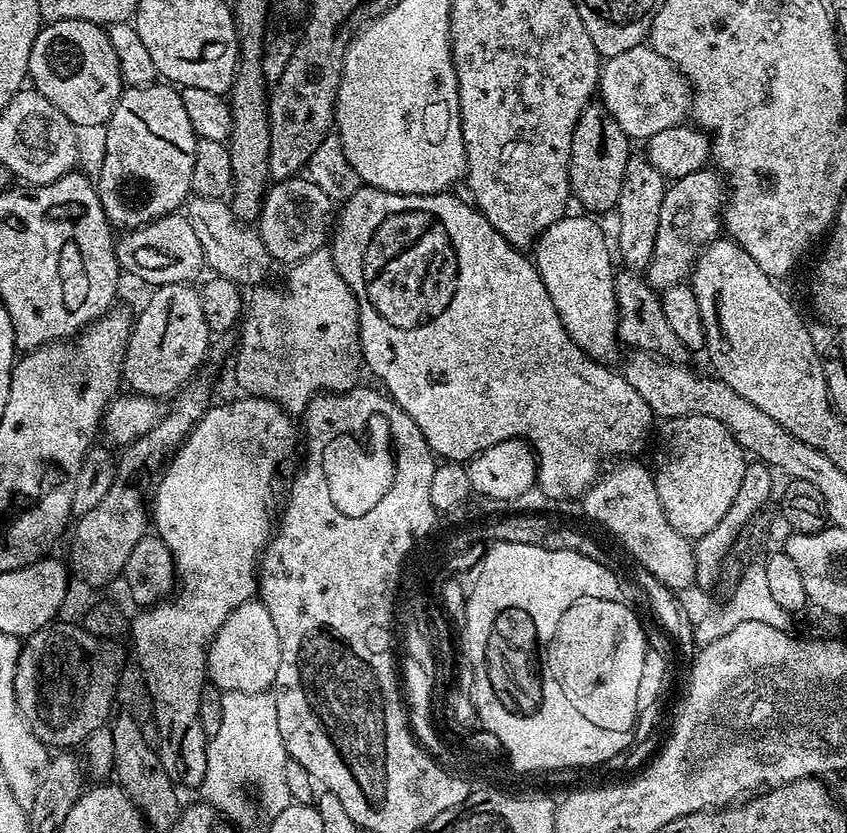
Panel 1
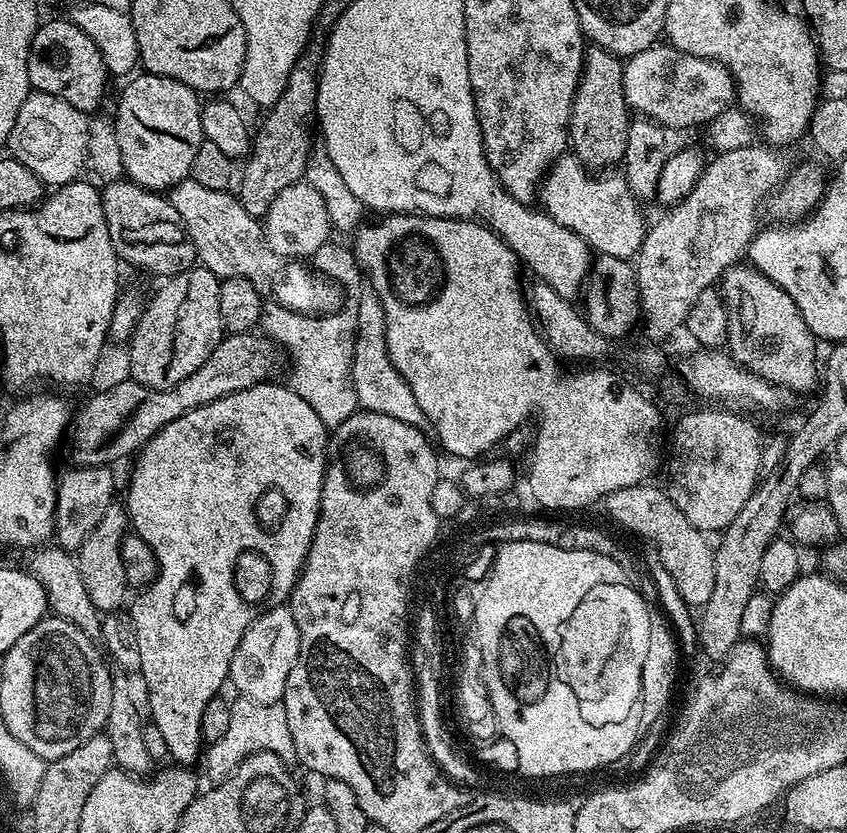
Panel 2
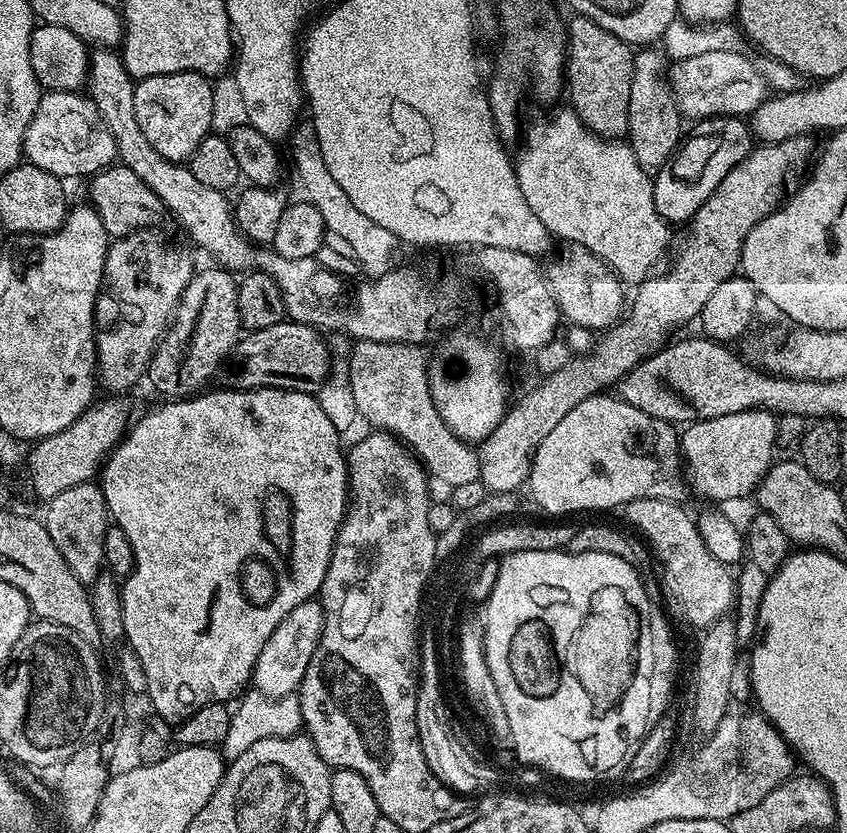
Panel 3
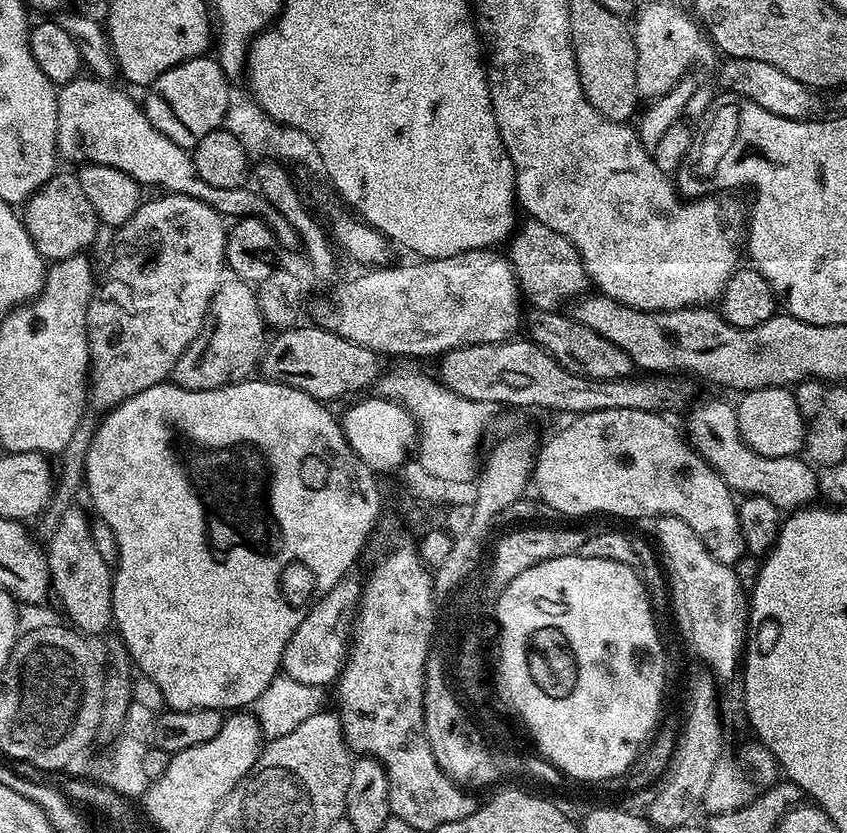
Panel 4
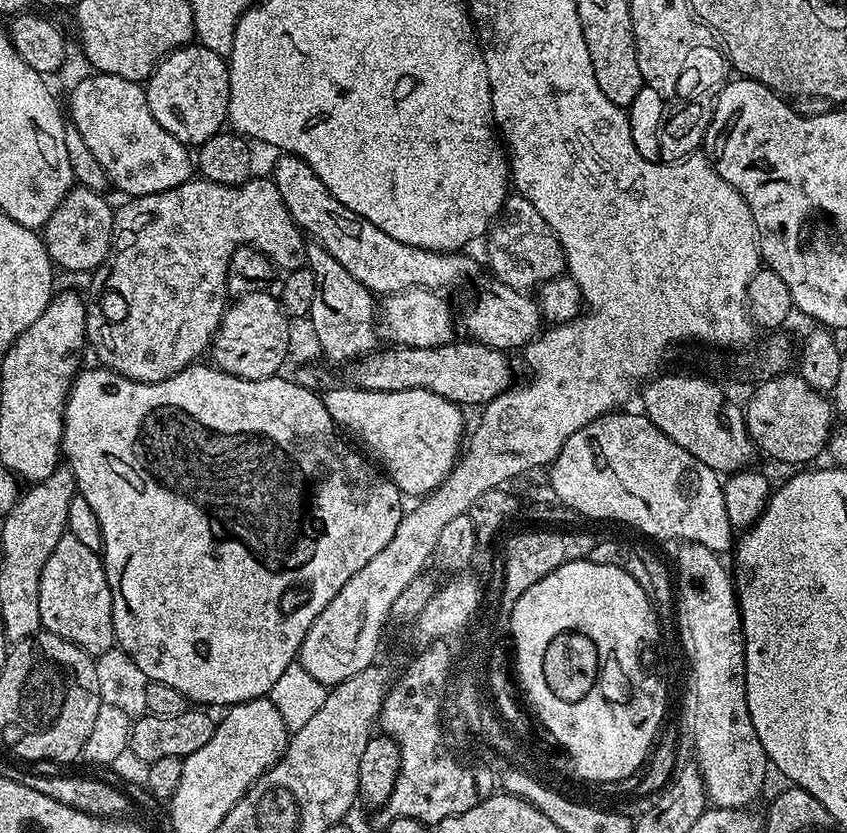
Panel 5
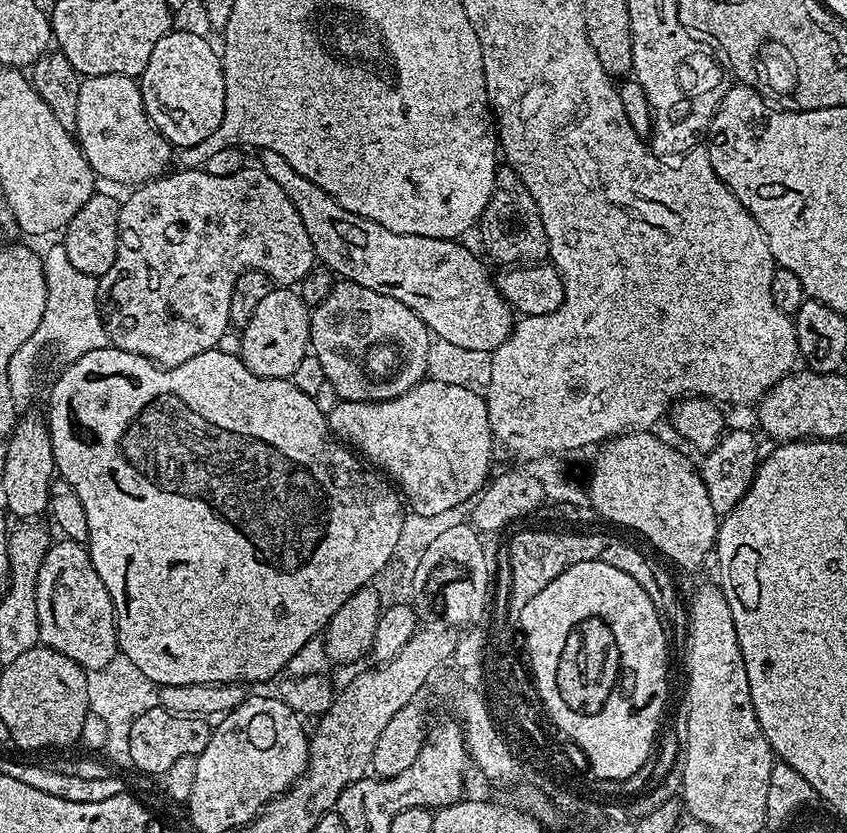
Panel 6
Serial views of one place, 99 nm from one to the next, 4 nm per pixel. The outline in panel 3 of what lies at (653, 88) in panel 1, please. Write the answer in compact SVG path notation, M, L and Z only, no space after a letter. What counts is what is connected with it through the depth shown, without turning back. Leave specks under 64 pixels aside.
M707 51L671 65L669 81L681 115L689 120L712 116L748 116L767 99L770 89L753 59L736 52Z

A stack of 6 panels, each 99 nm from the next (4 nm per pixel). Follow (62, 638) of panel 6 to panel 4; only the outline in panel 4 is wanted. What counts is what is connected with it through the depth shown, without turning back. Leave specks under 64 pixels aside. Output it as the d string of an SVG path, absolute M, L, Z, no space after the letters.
M69 506L59 513L60 521L46 543L48 569L52 579L54 600L68 615L67 623L85 637L99 637L113 627L112 577L113 569L102 562L92 537L92 520L82 509Z

